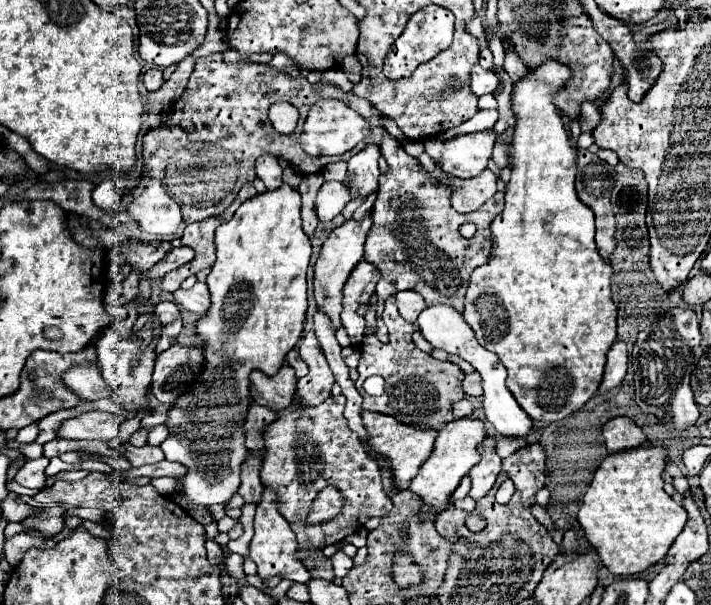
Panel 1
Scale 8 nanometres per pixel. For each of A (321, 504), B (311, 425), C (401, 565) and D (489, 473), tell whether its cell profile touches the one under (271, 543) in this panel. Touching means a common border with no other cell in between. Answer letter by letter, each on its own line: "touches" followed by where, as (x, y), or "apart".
A: apart
B: touches (282, 514)
C: apart
D: apart

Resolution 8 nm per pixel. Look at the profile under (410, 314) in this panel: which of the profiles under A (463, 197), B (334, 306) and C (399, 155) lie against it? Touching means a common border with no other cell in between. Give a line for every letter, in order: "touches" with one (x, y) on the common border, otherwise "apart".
A: apart
B: apart
C: touches (414, 291)

